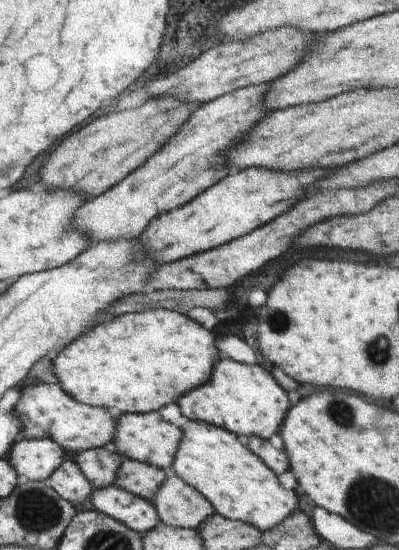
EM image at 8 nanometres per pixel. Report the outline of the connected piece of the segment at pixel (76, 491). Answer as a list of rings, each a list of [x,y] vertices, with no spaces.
[[[70,460],[63,461],[47,479],[47,483],[61,498],[73,505],[85,502],[93,492],[89,479],[81,472],[78,464]]]

